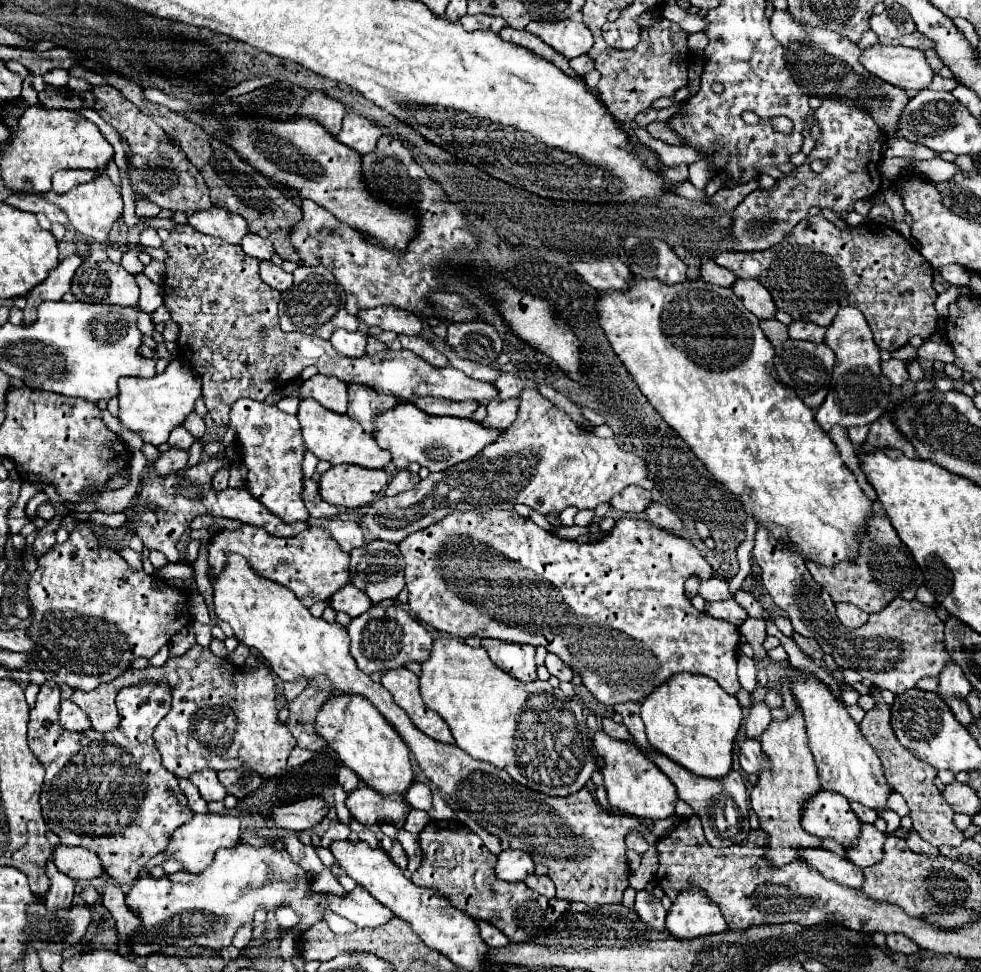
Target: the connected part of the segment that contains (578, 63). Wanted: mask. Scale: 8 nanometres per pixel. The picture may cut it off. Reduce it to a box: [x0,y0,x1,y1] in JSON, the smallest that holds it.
[569,55,595,75]

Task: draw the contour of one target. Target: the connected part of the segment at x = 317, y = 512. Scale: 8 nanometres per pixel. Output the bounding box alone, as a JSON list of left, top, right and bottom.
[303,477,339,519]

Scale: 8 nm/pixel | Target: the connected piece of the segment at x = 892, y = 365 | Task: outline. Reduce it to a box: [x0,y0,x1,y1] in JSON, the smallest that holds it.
[881,359,909,385]

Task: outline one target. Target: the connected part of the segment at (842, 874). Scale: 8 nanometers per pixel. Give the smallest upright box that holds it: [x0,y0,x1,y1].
[807,849,865,889]

